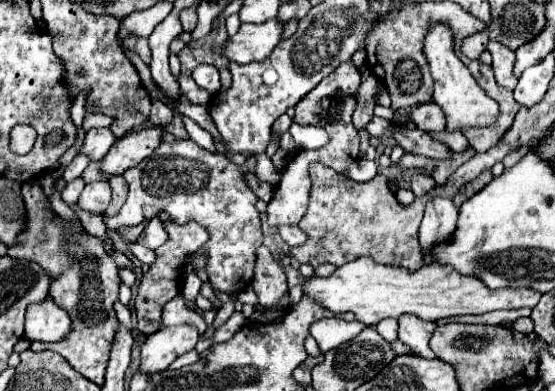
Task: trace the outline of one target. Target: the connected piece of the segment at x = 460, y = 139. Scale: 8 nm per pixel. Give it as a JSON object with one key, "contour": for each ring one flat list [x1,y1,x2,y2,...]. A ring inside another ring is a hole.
{"contour":[[447,131,431,133,431,137,435,137,435,139,439,139,439,141,447,143,453,151,467,151,467,149,471,147,471,145,469,145,469,141,465,139,465,135,463,135,463,133,459,133,459,131,453,131,453,133,447,133]]}

